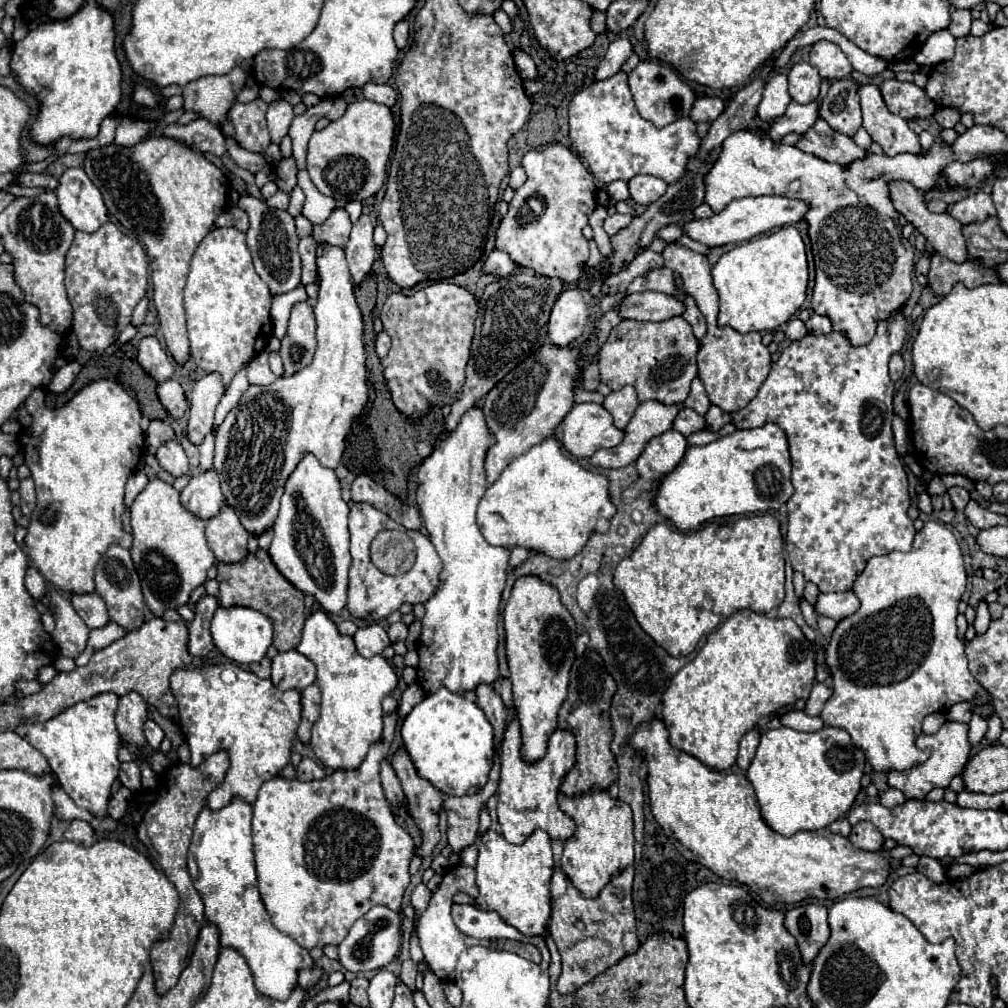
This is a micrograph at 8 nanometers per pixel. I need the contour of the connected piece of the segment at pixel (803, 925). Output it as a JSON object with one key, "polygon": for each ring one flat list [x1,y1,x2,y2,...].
{"polygon":[[820,904,792,908,786,912,784,926,796,938,804,964,812,966,820,948,824,948,830,938,828,910]]}

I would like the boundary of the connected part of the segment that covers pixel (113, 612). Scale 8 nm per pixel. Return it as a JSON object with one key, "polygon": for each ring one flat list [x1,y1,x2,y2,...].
{"polygon":[[110,546,96,566,94,582,96,582,96,592,106,602,110,620,124,626,128,632,136,630,144,620,146,604,144,604,144,598,142,598,142,592,140,592,140,580,138,580,138,574,134,570,130,552,122,546]]}

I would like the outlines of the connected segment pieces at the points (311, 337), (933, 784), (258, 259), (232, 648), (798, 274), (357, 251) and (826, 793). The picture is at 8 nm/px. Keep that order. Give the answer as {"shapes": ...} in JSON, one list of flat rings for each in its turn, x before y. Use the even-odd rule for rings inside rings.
{"shapes":[[[308,302,292,306,288,332,282,338,280,356,284,362,284,374,292,376,308,366,316,352,316,316]],[[944,722,944,726,932,736,922,732,922,734,916,736,916,748,918,750,930,750,930,758,922,764,916,764,910,770,888,772,888,786,902,790,906,800,924,800,930,790,948,788,950,780,964,772,964,768,966,768,966,764,972,756,972,744,968,740,968,724,964,724,964,722]],[[242,196,238,206,248,212,250,228,246,232,248,248,254,258,254,268,258,276,268,284,272,294,284,294,300,286,300,256,298,256,298,234,294,226,294,218,288,210,274,210,262,198]],[[218,606,212,622,210,622,210,632,214,638,216,648,230,660,238,664,250,664,250,662,260,662,266,656,266,650,272,646,272,632,274,626,268,616,264,616,258,610,252,608,222,608]],[[794,226,748,240,726,252,712,268,714,286,720,294,718,324,738,332,774,330,784,324,806,300,808,260,806,246]],[[362,214,358,218,358,222,352,226,350,240,344,248,354,284,362,282,362,278,370,272,370,268,376,260,376,246,372,242,372,232,374,232,372,218]],[[780,726,776,730,766,730,760,736,756,756,746,772,748,780,756,790,760,812,764,822,782,836,792,836,800,830,818,830,826,828,838,818,844,818,854,804,856,794,860,792,860,778,864,774,866,758,854,744,848,732,842,728,824,726,818,732,800,732,794,728]]]}

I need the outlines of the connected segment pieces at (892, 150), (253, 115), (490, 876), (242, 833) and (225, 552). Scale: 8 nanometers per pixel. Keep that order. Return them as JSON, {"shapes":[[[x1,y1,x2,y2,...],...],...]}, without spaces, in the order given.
{"shapes":[[[874,84,862,86,858,96,862,106,862,118,864,118,862,126,872,136,872,140,882,146,886,156,898,156,906,152,924,154,918,134,910,130,904,118,892,114,886,108,878,86]],[[256,98,248,104,236,102,228,112,236,128,236,142,248,152,264,154,270,144,270,134,266,128,266,110,268,104,262,98]],[[486,830,478,836,476,846,480,850,476,864,476,884,480,896,476,898,478,908,494,910,500,918,518,928,522,934,536,936,544,934,550,918,550,876,554,870,550,836,544,830,534,830,524,844,510,844,496,830]],[[238,796,220,810,204,806,194,824,188,850,188,872,194,888,202,896,206,920,216,924,220,930,220,946,230,946,246,958,254,974,254,984,264,996,286,1000,296,986,298,970,312,966,314,960,294,938,274,928,264,908,256,878,250,820,252,806]],[[224,506,214,518,206,520,206,540,216,554,216,560,228,564,244,560,248,554,248,532,232,506]]]}

